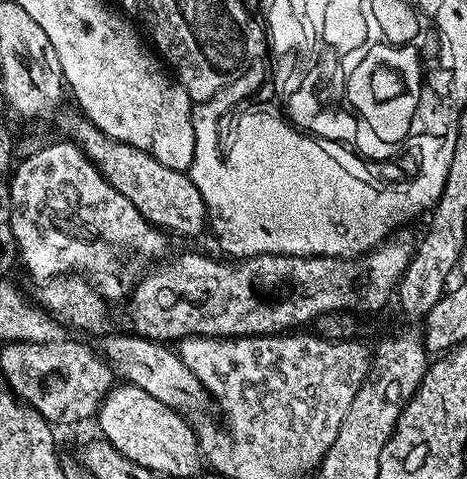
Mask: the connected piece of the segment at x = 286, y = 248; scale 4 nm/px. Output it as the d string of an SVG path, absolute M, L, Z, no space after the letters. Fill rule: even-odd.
M251 73L218 93L207 106L192 105L193 136L195 151L191 160L190 176L193 184L201 192L206 210L209 230L215 233L224 255L232 259L252 258L258 254L288 254L302 258L358 258L369 250L374 250L383 241L396 233L414 214L432 209L439 200L444 184L441 182L412 182L411 186L395 186L395 190L373 190L369 185L349 176L348 170L341 170L325 152L321 152L322 142L313 140L310 134L296 130L282 113L276 112L273 120L263 122L263 134L251 134L251 154L235 154L235 162L249 158L257 164L235 164L227 162L224 147L219 146L219 125L223 117L234 106L246 100L249 88L258 87L260 80Z

